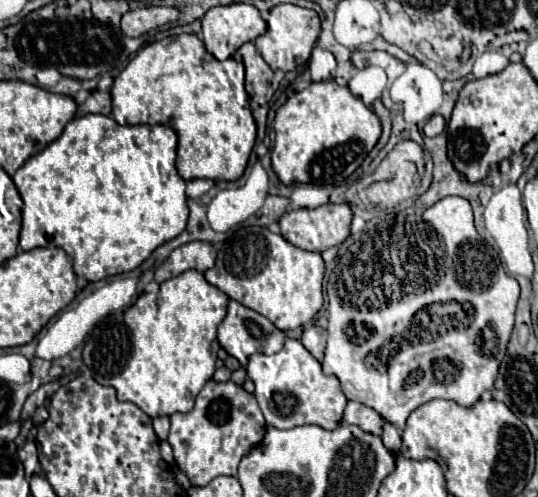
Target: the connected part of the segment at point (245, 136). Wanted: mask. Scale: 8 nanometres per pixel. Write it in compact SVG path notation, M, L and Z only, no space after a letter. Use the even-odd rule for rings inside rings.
M195 34L169 36L141 48L127 68L115 78L111 88L113 118L119 124L165 124L179 136L177 172L183 180L239 180L256 142L257 126L245 92L245 67L235 58L219 62L211 56Z

